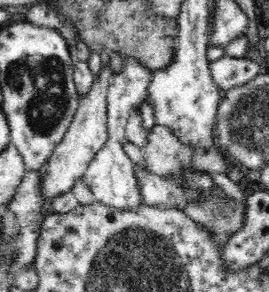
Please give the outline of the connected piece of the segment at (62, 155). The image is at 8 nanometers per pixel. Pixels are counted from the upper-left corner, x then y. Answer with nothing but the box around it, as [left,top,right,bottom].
[39,64,113,225]

